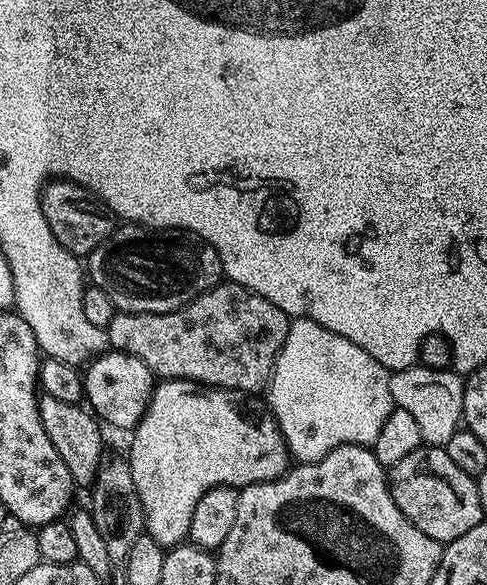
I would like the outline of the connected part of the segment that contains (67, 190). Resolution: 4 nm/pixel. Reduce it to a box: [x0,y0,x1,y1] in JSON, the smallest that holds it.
[39,179,117,257]

